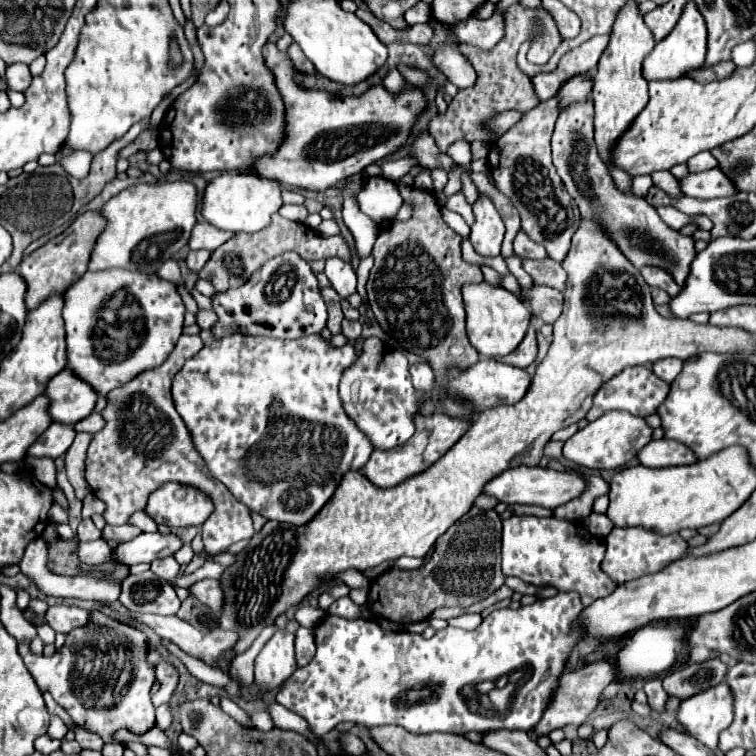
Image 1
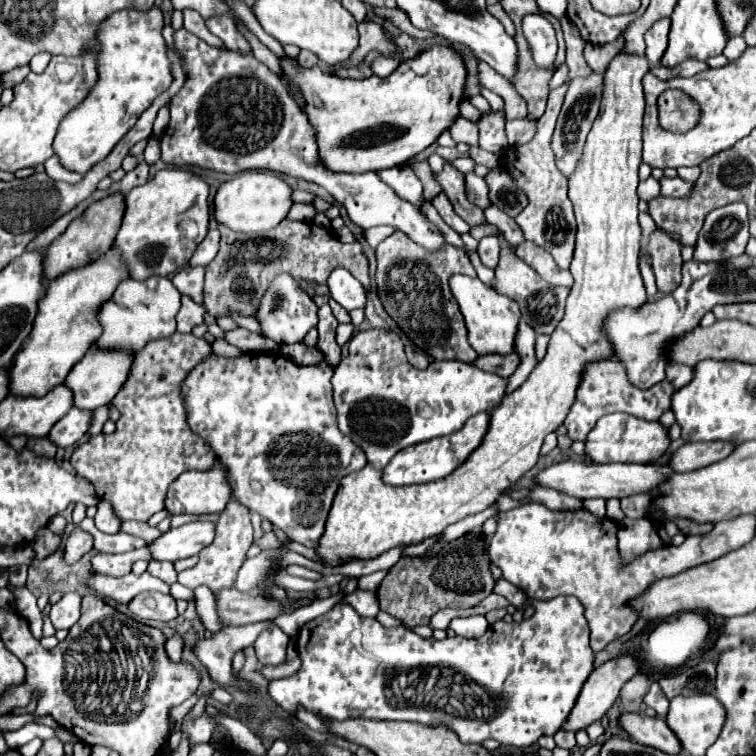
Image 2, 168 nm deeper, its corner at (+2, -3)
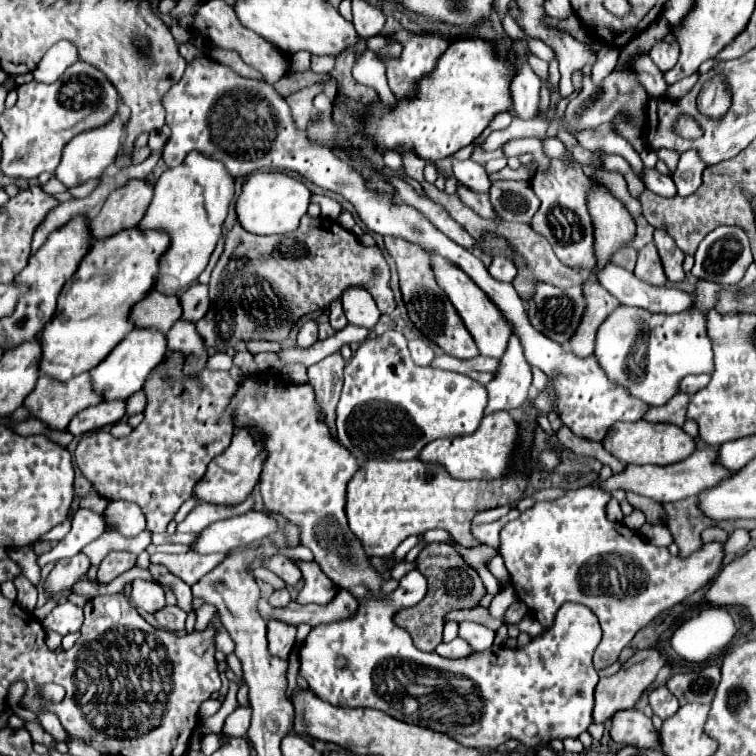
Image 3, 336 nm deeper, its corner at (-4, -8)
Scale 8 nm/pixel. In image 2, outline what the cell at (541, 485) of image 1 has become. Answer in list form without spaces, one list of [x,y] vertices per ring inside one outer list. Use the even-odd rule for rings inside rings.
[[[559,462],[535,476],[535,484],[543,488],[553,488],[561,494],[587,500],[587,498],[625,498],[631,494],[647,492],[661,484],[671,474],[667,466],[651,466],[651,464],[593,464],[593,462]]]

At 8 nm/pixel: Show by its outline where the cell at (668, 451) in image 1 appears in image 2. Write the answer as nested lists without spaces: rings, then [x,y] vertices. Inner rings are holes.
[[[697,442],[697,444],[683,444],[675,452],[669,454],[667,466],[673,472],[691,472],[713,462],[723,460],[731,454],[735,446],[731,442]]]

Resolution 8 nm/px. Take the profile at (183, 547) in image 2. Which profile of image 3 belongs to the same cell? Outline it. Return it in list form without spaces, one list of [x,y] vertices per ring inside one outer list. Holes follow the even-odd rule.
[[[249,511],[239,517],[209,525],[193,545],[197,553],[229,553],[249,543],[259,543],[277,531],[277,521],[265,511]]]

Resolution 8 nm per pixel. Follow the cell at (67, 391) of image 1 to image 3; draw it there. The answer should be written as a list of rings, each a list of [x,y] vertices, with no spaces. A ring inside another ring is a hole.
[[[135,327],[121,341],[121,345],[117,345],[117,349],[113,349],[113,353],[109,353],[109,357],[105,357],[105,361],[101,361],[101,365],[97,365],[97,369],[91,371],[93,385],[99,393],[103,393],[105,399],[127,399],[133,393],[137,393],[139,389],[143,389],[149,373],[159,363],[165,361],[167,353],[169,353],[169,349],[167,349],[167,339],[163,333]]]

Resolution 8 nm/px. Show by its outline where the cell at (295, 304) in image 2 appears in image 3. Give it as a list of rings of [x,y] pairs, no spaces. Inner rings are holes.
[[[305,321],[303,329],[297,335],[297,345],[301,349],[305,349],[305,347],[311,347],[317,339],[319,339],[319,335],[317,335],[317,323],[315,321]]]

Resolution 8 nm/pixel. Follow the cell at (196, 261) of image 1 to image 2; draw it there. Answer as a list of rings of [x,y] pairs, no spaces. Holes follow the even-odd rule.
[[[187,266],[181,272],[177,272],[171,280],[181,294],[191,296],[197,304],[201,304],[201,300],[203,300],[203,276],[205,276],[203,266]]]

